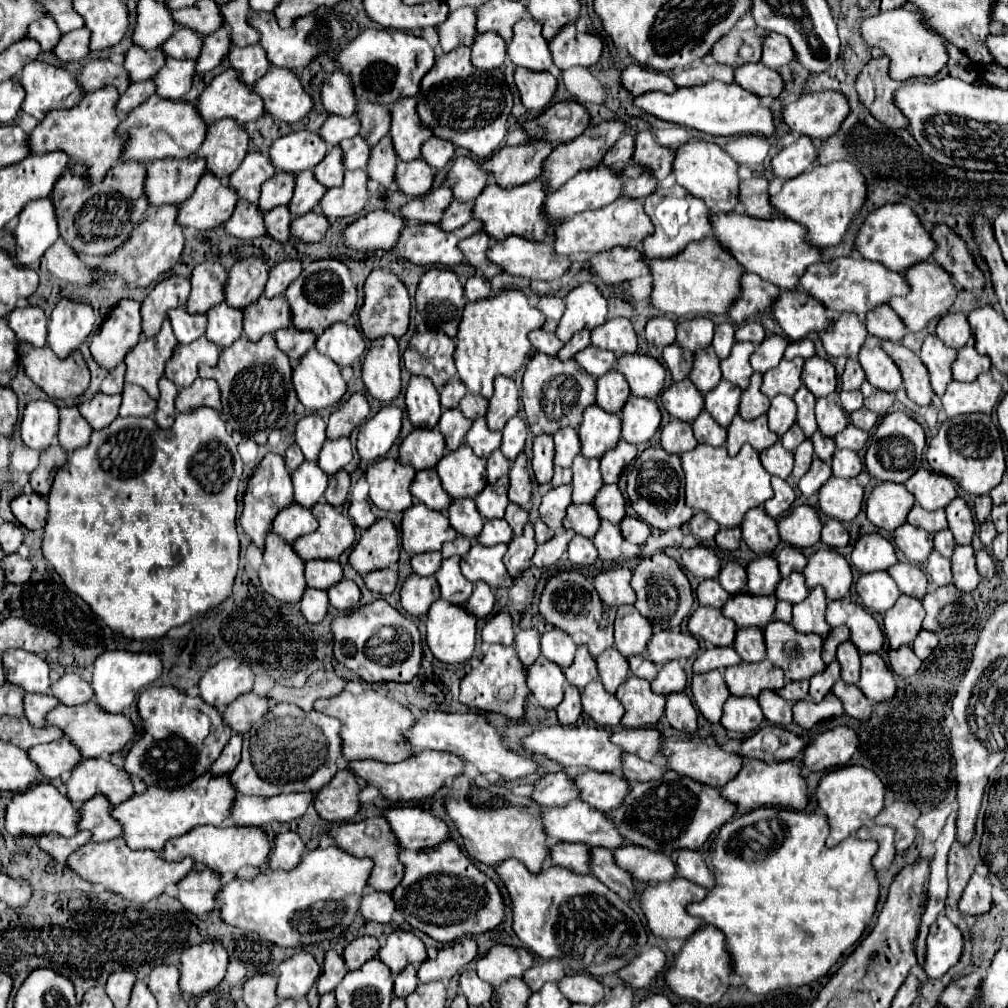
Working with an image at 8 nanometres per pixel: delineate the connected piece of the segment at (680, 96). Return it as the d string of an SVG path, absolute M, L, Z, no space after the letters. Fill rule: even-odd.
M709 81L699 87L679 87L675 93L645 93L635 97L635 105L641 107L643 111L665 119L673 121L709 135L763 135L769 137L773 135L775 121L773 113L769 107L761 103L761 99L749 91L745 91L737 83L721 83L721 81Z

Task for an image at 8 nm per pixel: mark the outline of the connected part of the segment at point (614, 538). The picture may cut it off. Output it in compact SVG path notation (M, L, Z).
M601 521L601 527L599 527L597 535L593 537L593 541L595 541L595 547L599 551L599 559L613 561L621 555L623 537L621 537L621 531L619 531L617 525Z

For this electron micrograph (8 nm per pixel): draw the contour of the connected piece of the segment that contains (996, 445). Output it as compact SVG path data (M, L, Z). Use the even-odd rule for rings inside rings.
M983 413L959 415L947 419L927 447L927 461L933 471L949 475L965 493L971 495L985 495L993 487L997 487L1007 467L999 429L993 425L991 417Z

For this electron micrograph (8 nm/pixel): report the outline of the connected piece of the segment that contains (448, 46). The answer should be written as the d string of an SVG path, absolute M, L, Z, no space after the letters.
M461 7L449 13L449 19L439 25L439 39L445 53L459 45L473 45L477 37L477 13L473 7Z

